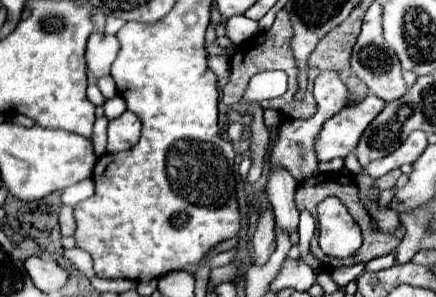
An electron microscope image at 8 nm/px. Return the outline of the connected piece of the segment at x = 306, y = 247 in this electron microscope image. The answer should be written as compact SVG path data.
M300 212L298 225L300 260L316 270L316 268L318 268L318 262L316 262L316 258L312 258L312 254L310 254L312 230L316 230L316 222L314 222L312 214L310 214L310 212Z

